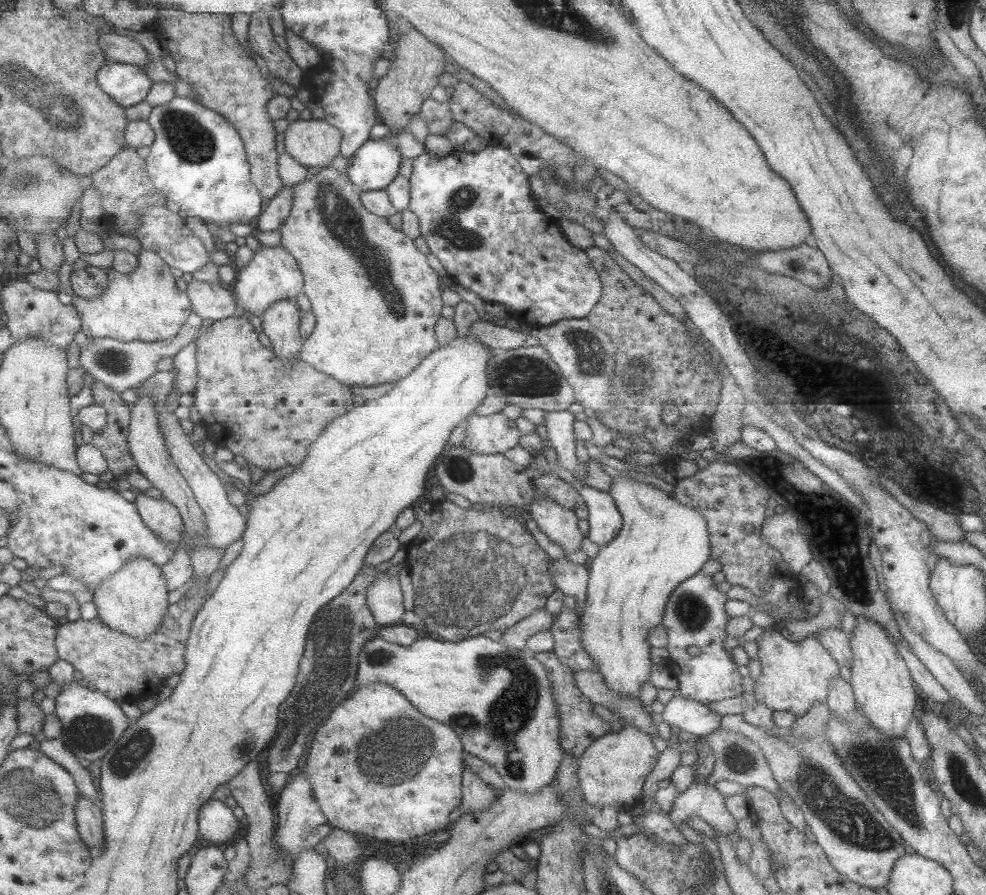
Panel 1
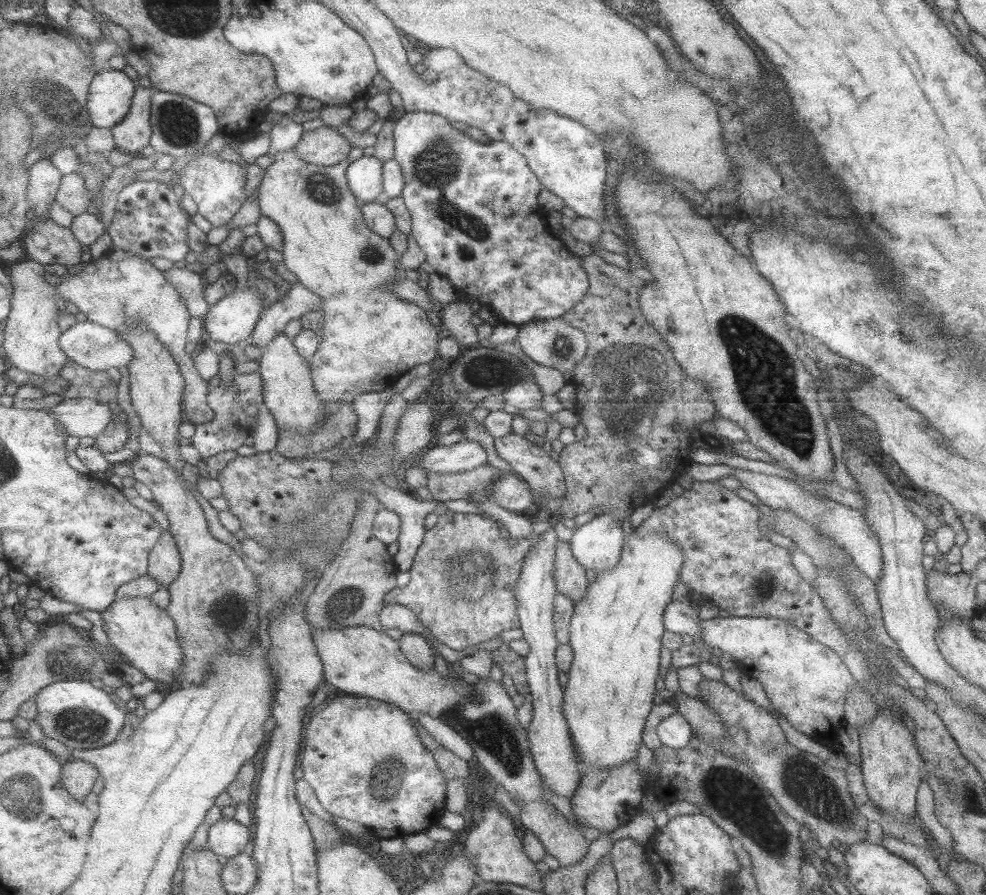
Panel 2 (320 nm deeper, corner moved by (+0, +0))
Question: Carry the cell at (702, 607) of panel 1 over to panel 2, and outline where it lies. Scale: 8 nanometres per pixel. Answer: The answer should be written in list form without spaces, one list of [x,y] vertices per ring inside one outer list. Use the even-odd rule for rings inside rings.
[[[695,597],[683,602],[669,601],[662,614],[663,628],[675,634],[688,634],[692,638],[700,638],[700,628],[696,623],[697,608],[700,600]]]

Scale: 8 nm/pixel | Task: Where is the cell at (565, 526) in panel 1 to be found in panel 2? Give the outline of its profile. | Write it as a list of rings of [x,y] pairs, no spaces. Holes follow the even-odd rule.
[[[557,541],[553,565],[557,593],[567,597],[574,605],[577,605],[585,595],[588,582],[585,578],[584,568],[577,565],[573,555],[571,555],[569,543]]]

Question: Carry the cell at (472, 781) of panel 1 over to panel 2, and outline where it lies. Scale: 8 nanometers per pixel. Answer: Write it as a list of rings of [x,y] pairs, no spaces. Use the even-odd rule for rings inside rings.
[[[427,713],[416,714],[418,720],[427,730],[449,750],[455,751],[459,756],[465,760],[471,760],[476,757],[476,752],[471,746],[471,743],[459,734],[453,726],[448,725],[443,719],[431,716]]]

